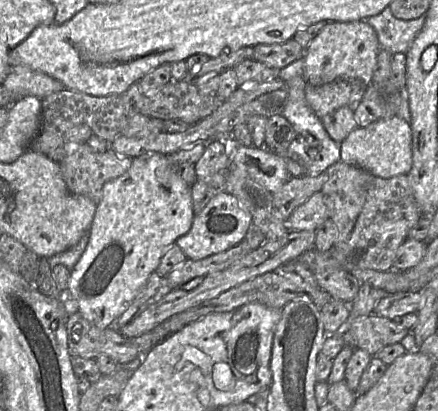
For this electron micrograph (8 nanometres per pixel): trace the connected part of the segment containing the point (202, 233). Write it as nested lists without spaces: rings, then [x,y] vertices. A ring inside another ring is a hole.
[[[218,191],[207,205],[194,215],[190,230],[176,239],[175,244],[187,259],[200,260],[221,253],[241,242],[251,224],[252,218],[249,211],[237,198],[226,191]]]

